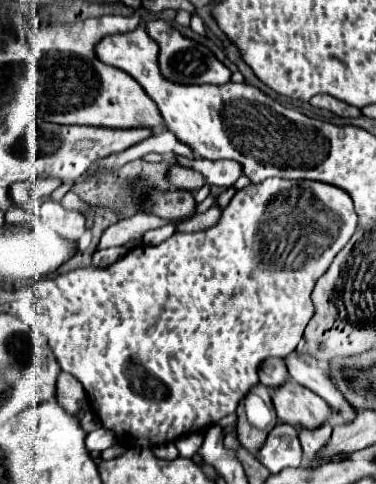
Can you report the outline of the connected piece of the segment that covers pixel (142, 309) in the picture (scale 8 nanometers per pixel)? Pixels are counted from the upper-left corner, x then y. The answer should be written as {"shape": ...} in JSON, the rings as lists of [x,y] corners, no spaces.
{"shape":[[[267,178],[259,184],[249,184],[239,190],[227,208],[223,208],[223,216],[217,226],[211,226],[203,232],[175,232],[171,238],[157,246],[135,246],[127,252],[119,262],[109,268],[77,268],[65,274],[59,274],[51,280],[41,280],[33,284],[35,302],[43,310],[43,318],[39,324],[39,332],[47,338],[49,348],[53,350],[63,372],[75,376],[91,402],[93,414],[101,420],[103,428],[111,430],[121,444],[127,448],[153,448],[157,444],[167,444],[177,440],[187,432],[201,432],[207,426],[219,422],[227,414],[233,414],[239,402],[249,394],[253,386],[257,386],[259,364],[263,360],[275,356],[285,358],[295,352],[303,332],[315,316],[315,304],[311,292],[319,276],[323,276],[337,256],[337,252],[349,242],[353,232],[357,230],[357,216],[353,210],[353,200],[343,192],[343,188],[335,188],[331,184],[321,184],[317,180],[283,180],[283,178]]]}

